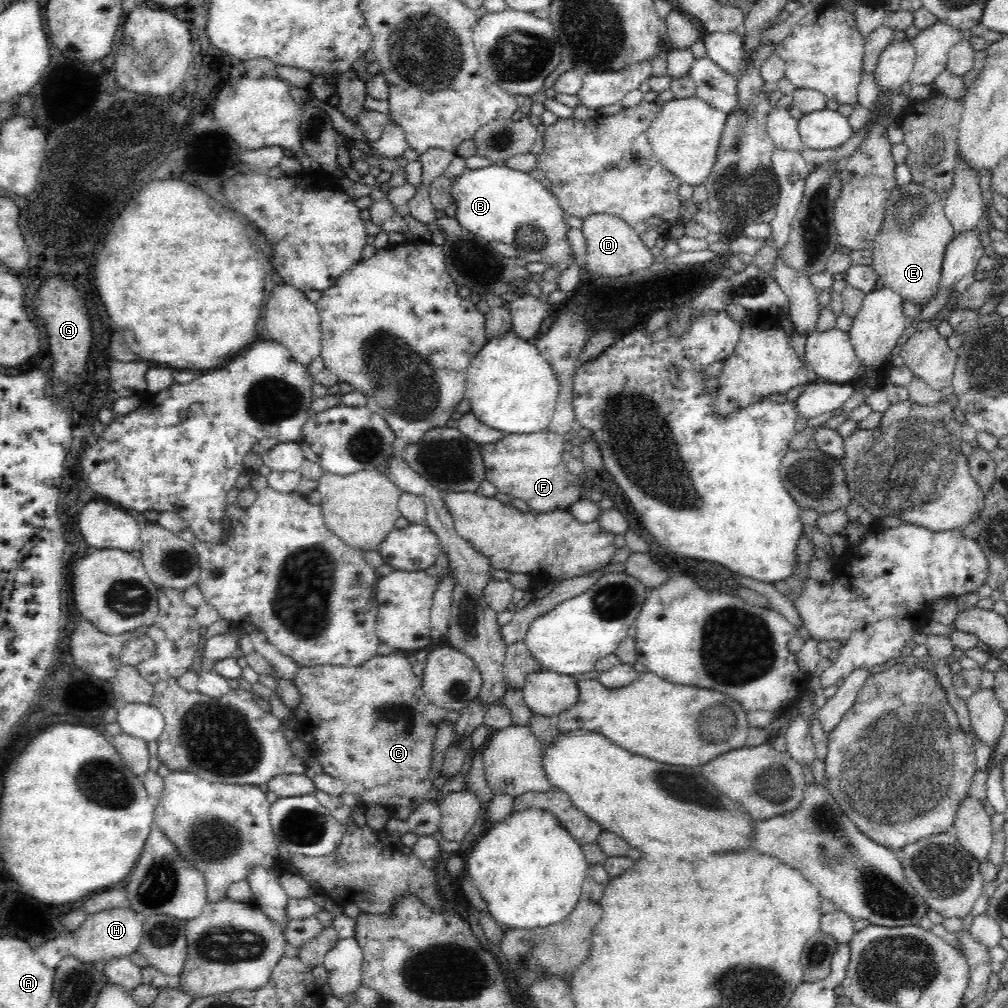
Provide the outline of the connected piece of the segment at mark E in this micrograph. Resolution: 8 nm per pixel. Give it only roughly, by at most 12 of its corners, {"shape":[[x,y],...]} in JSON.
{"shape":[[894,186],[871,267],[924,306],[955,237],[945,199]]}

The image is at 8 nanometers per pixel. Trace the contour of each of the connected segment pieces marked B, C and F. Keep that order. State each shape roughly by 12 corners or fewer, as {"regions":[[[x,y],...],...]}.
{"regions":[[[506,165],[450,184],[456,221],[518,257],[564,270],[566,214]],[[406,652],[299,667],[294,730],[364,811],[426,801],[448,708]],[[545,429],[480,446],[484,479],[532,511],[568,510],[584,480]]]}

